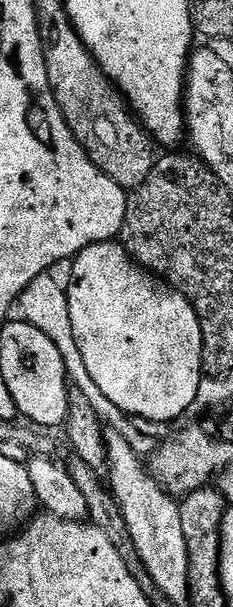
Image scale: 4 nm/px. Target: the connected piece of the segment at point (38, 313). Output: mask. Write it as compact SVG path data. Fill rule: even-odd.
M61 259L57 263L53 263L49 272L41 274L37 279L33 279L33 283L29 283L29 287L25 287L25 291L19 296L17 302L18 312L23 312L20 313L22 320L28 321L33 327L37 327L37 331L42 331L43 334L49 335L49 339L53 339L57 351L61 351L61 359L65 363L65 371L70 384L76 389L85 391L85 396L89 398L89 403L93 403L93 411L97 411L99 418L114 432L120 433L129 443L129 447L133 447L135 453L150 455L155 452L157 441L154 441L147 433L135 433L136 422L128 414L121 412L113 403L109 403L109 399L105 399L105 395L101 395L97 383L93 383L93 378L89 376L89 370L85 368L85 359L81 359L81 351L77 347L77 339L73 335L73 319L69 319L69 299L66 289L71 286L72 279L72 259Z

